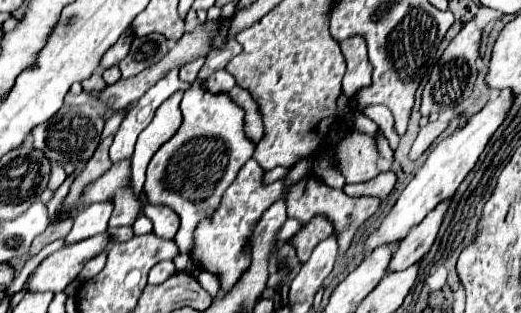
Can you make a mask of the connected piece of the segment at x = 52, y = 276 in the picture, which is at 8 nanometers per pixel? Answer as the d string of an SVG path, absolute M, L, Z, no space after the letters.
M104 232L100 236L80 240L80 244L70 244L60 248L58 252L42 260L42 264L36 268L36 272L28 282L28 290L62 292L66 284L70 284L80 274L82 266L100 252L104 252L110 242L112 236Z

